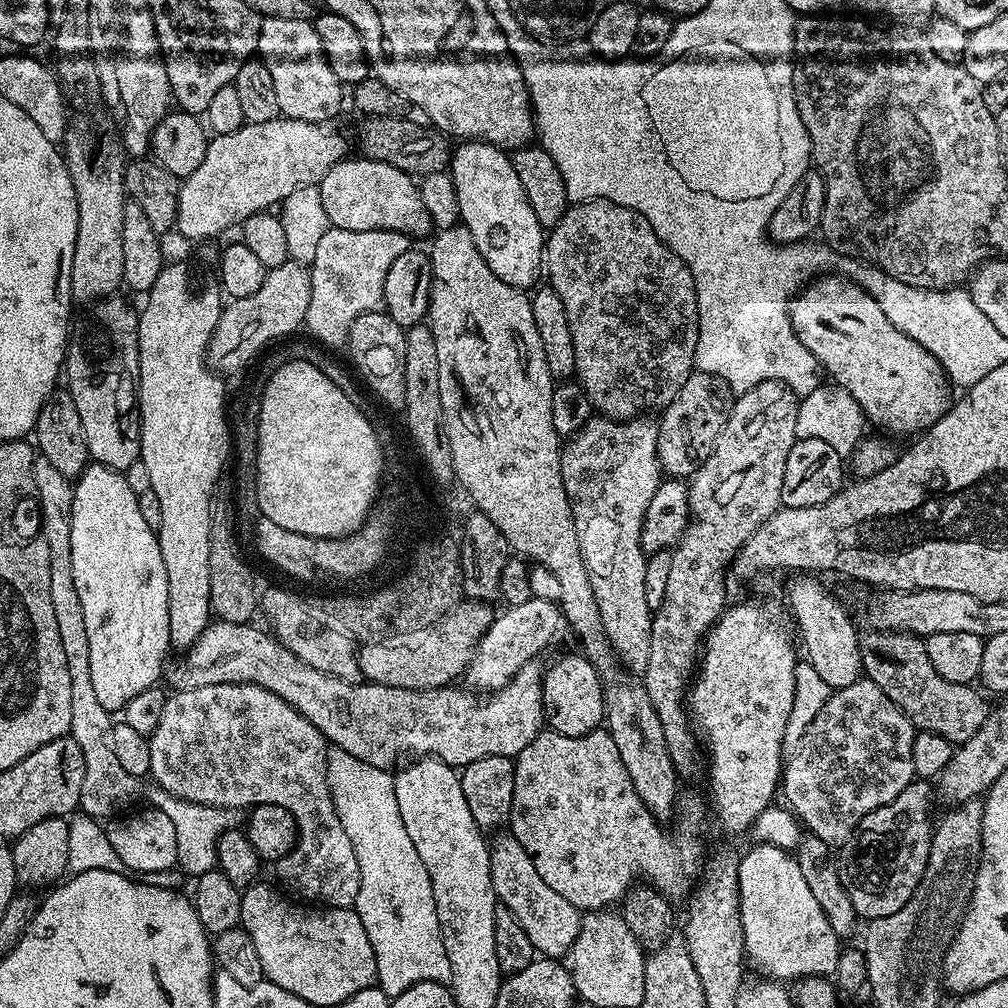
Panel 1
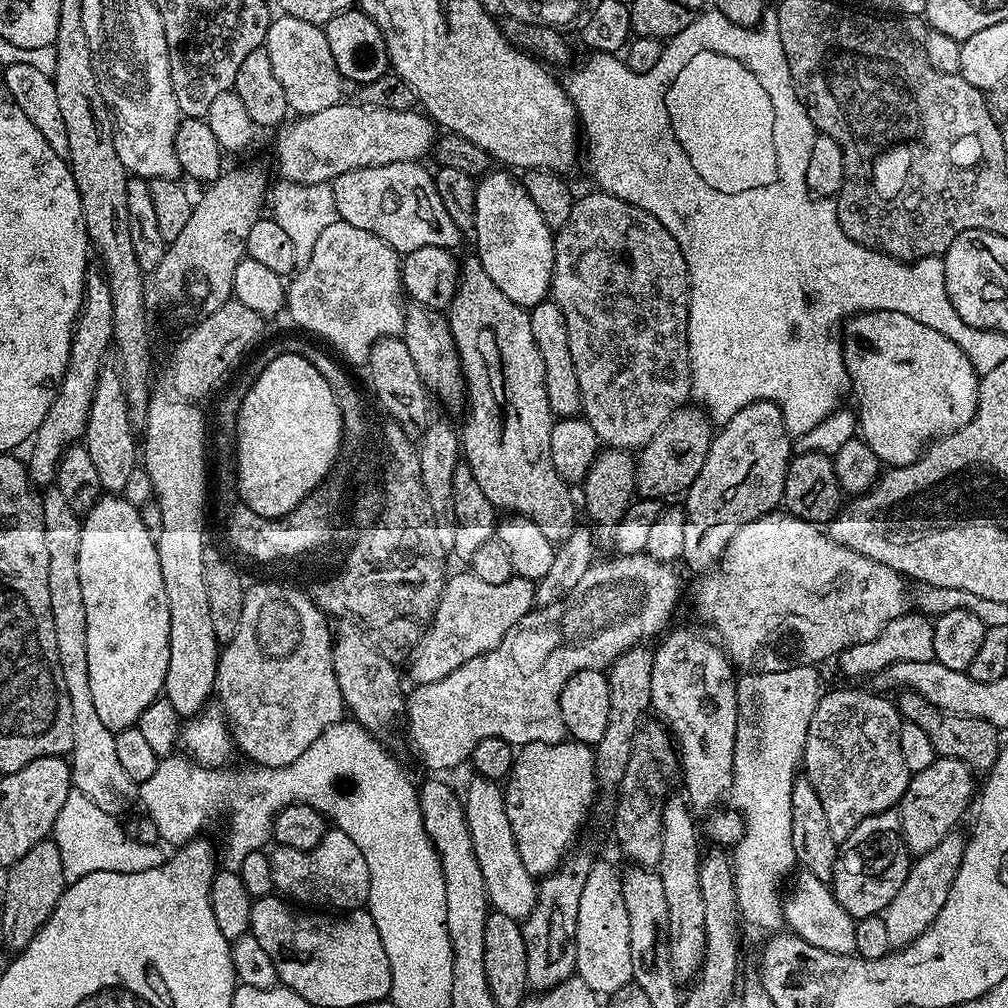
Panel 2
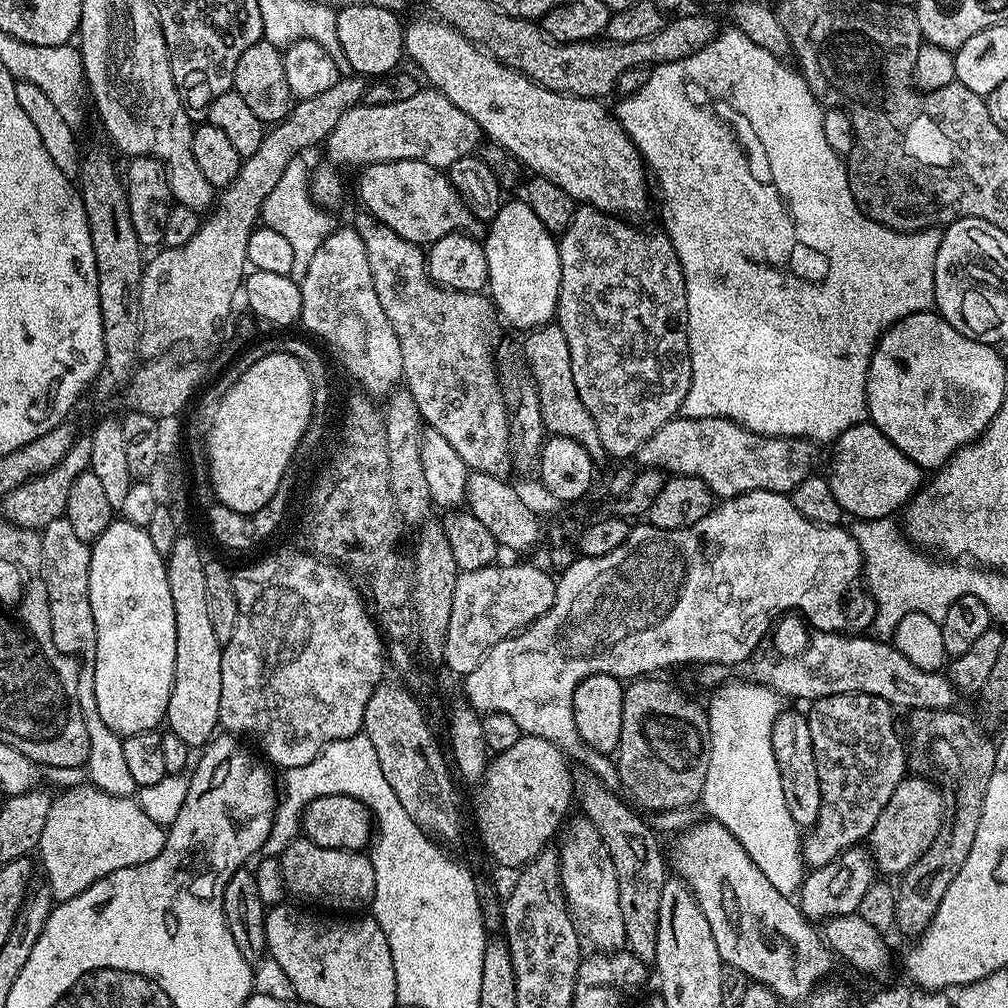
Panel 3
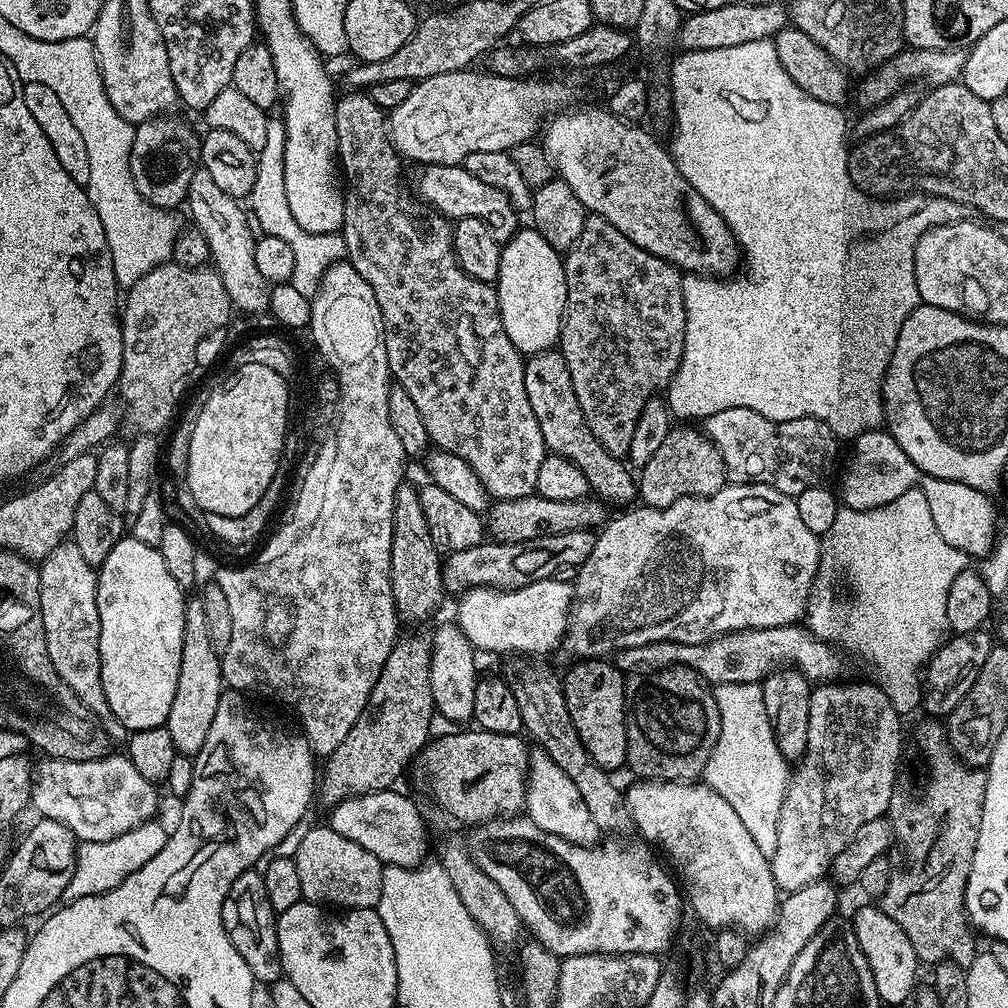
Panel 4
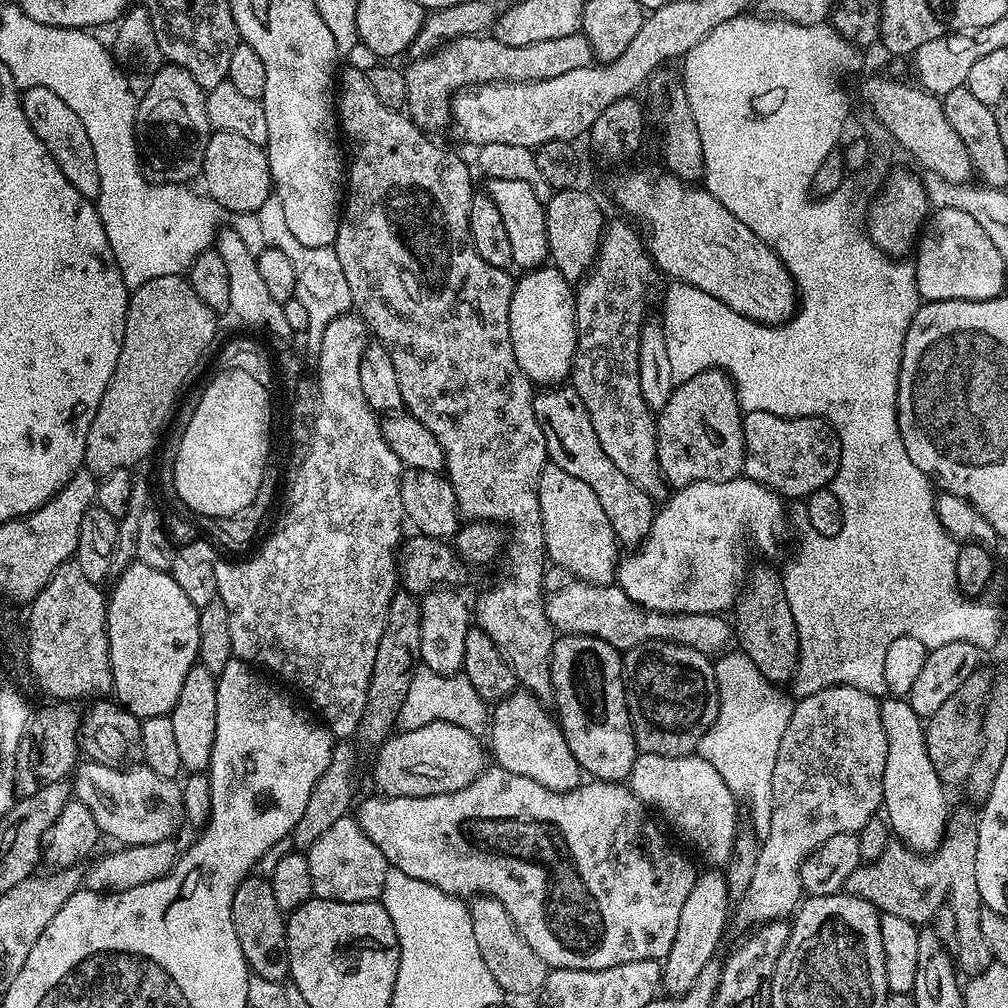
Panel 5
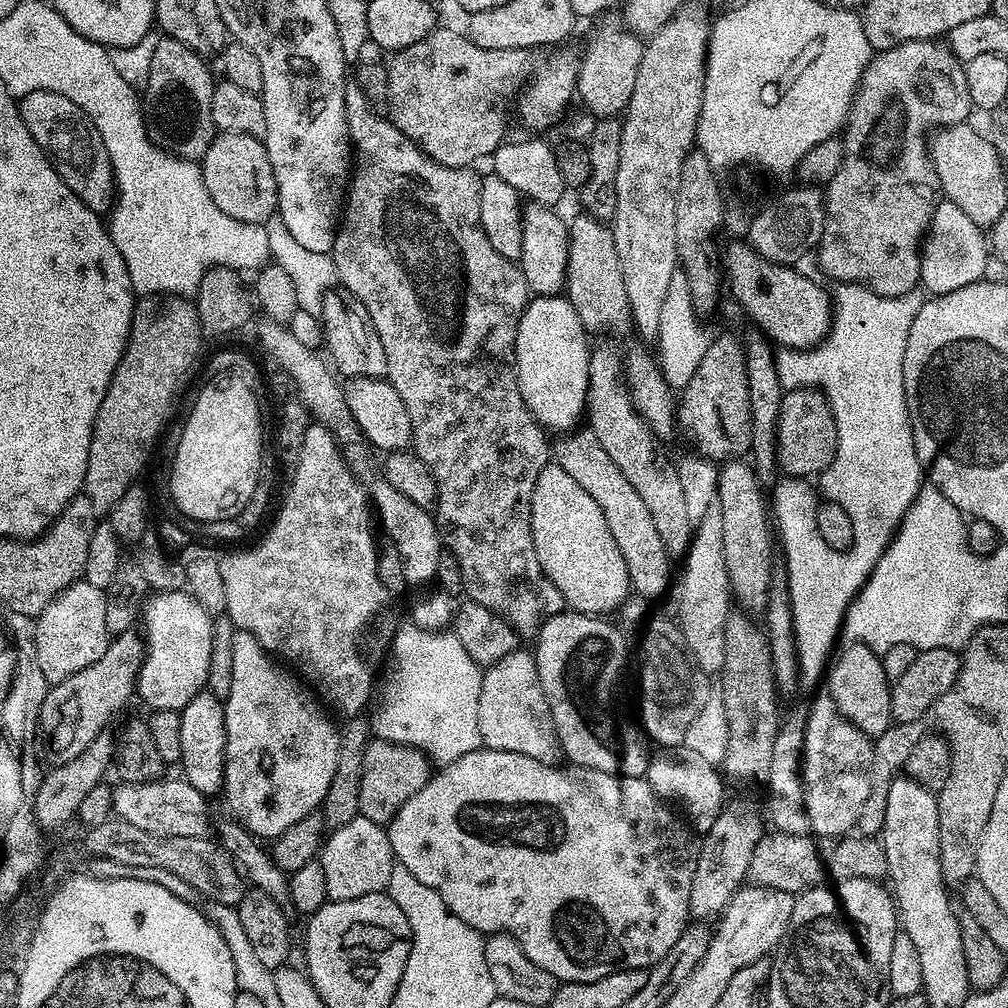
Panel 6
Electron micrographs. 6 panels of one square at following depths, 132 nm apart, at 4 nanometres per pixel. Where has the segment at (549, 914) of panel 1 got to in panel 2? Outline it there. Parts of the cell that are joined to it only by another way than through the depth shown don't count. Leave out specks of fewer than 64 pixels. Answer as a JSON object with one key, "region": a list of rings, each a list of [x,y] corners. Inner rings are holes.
{"region":[[[472,778],[468,793],[463,793],[466,826],[478,858],[478,870],[482,870],[484,885],[488,891],[488,903],[495,911],[510,914],[510,918],[523,922],[536,904],[537,881],[526,870],[514,842],[514,830],[510,830],[510,818],[506,814],[506,802],[501,785],[495,780]]]}

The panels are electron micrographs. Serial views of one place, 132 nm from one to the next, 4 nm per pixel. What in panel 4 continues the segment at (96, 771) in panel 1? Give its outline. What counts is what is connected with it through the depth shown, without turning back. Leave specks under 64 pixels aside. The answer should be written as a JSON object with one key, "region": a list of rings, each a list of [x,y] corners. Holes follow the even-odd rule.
{"region":[[[72,539],[62,541],[39,565],[40,609],[42,626],[46,634],[46,650],[58,678],[76,697],[95,714],[100,725],[106,730],[109,741],[127,741],[130,733],[114,718],[110,702],[106,702],[106,690],[102,690],[102,666],[100,665],[100,619],[98,618],[97,573],[86,558],[78,551]]]}

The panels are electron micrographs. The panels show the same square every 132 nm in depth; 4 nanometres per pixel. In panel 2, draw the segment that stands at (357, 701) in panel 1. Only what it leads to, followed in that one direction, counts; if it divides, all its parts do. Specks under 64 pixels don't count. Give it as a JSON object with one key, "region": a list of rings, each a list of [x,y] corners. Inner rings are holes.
{"region":[[[639,552],[633,556],[617,555],[615,559],[604,561],[601,559],[599,562],[595,562],[586,571],[586,574],[579,579],[578,584],[566,593],[562,599],[541,607],[539,610],[533,610],[528,615],[523,616],[504,635],[502,642],[498,642],[498,646],[492,652],[482,654],[478,658],[470,658],[470,662],[458,666],[458,670],[454,670],[454,674],[446,674],[446,678],[442,678],[433,684],[417,684],[407,693],[406,721],[408,720],[408,736],[412,739],[413,746],[416,747],[417,758],[432,771],[429,773],[444,774],[440,772],[446,771],[447,768],[458,767],[463,760],[465,763],[471,757],[474,746],[478,746],[478,742],[482,738],[502,738],[505,742],[513,746],[561,743],[565,739],[566,733],[564,731],[564,723],[562,722],[560,695],[562,694],[562,686],[566,686],[568,679],[578,670],[607,670],[611,668],[613,662],[623,652],[629,652],[631,648],[643,645],[645,642],[655,641],[673,623],[673,621],[671,622],[672,611],[675,610],[676,599],[680,596],[680,576],[675,572],[675,567],[672,564],[664,564],[660,560],[650,558],[644,552]]]}

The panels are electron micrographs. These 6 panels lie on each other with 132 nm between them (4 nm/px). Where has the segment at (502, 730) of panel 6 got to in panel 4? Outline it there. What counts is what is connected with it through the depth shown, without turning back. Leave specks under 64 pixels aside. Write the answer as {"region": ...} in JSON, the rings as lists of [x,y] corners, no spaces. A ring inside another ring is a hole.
{"region":[[[539,750],[528,757],[528,793],[524,796],[524,808],[528,819],[542,830],[572,844],[592,846],[601,839],[602,829],[592,820],[590,810],[586,810],[586,802],[578,786],[574,786],[574,778],[566,775],[566,770],[561,770],[550,754]]]}

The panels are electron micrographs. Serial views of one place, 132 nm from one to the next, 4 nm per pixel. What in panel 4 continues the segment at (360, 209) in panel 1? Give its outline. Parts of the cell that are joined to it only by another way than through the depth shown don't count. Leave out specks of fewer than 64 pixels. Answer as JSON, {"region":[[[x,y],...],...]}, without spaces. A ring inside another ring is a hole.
{"region":[[[425,164],[419,170],[421,172],[416,180],[415,191],[419,199],[433,212],[447,216],[452,222],[467,216],[476,216],[482,222],[486,222],[486,226],[490,226],[490,234],[494,234],[501,246],[518,231],[518,213],[506,198],[506,194],[502,194],[502,190],[474,178],[474,174],[470,174],[458,164]]]}

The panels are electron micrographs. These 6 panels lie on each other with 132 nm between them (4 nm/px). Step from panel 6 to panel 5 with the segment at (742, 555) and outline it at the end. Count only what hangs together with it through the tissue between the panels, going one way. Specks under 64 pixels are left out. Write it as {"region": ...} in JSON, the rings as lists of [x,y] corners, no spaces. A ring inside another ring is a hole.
{"region":[[[772,568],[751,569],[746,587],[741,591],[735,605],[734,636],[744,652],[762,670],[764,677],[772,684],[784,686],[796,675],[800,647],[798,646],[798,626],[794,626],[794,614],[790,614],[790,602],[786,602],[786,590],[781,573]]]}

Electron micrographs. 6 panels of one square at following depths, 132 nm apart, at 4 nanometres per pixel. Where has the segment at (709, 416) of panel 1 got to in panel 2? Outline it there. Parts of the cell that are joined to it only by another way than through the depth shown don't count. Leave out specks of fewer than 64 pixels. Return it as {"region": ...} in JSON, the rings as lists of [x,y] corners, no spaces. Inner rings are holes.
{"region":[[[688,407],[677,408],[676,413],[662,426],[662,430],[658,430],[658,434],[639,449],[636,465],[637,497],[658,501],[663,501],[664,496],[679,497],[687,493],[694,478],[698,478],[698,470],[702,470],[702,462],[706,462],[706,454],[712,445],[714,424],[703,408]]]}

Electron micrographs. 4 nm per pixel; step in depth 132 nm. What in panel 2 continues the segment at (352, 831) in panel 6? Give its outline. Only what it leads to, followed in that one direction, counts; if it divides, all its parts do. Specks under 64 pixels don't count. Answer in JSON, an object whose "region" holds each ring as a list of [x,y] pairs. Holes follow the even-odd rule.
{"region":[[[325,831],[318,846],[308,852],[283,846],[273,849],[270,855],[274,889],[281,897],[312,910],[331,910],[336,914],[354,912],[367,905],[370,870],[366,870],[366,858],[362,858],[362,850],[358,850],[358,846],[354,846],[344,832]]]}

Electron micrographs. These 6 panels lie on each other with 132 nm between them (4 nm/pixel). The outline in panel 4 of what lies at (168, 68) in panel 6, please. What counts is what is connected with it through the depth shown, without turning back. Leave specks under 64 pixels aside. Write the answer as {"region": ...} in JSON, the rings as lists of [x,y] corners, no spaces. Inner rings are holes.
{"region":[[[176,114],[156,116],[135,125],[135,130],[130,150],[130,174],[138,194],[159,208],[179,209],[179,204],[181,207],[187,201],[190,178],[194,178],[200,164],[201,137]]]}

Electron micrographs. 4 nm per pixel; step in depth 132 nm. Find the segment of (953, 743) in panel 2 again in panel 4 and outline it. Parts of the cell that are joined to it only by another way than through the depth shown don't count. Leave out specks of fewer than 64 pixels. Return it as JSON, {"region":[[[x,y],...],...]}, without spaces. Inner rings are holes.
{"region":[[[924,718],[917,726],[916,748],[924,759],[924,793],[913,804],[900,804],[904,800],[903,791],[892,793],[895,807],[890,812],[890,823],[894,851],[890,856],[886,890],[879,897],[878,906],[886,914],[890,914],[890,918],[894,918],[894,922],[898,922],[902,930],[908,932],[917,961],[929,960],[928,964],[933,966],[940,960],[949,958],[966,970],[978,955],[978,947],[976,948],[975,940],[977,937],[964,910],[964,895],[966,882],[970,878],[970,866],[974,866],[974,846],[978,846],[978,830],[982,826],[982,806],[988,773],[984,768],[972,768],[962,763],[952,753],[948,744],[948,729],[939,719]]]}

